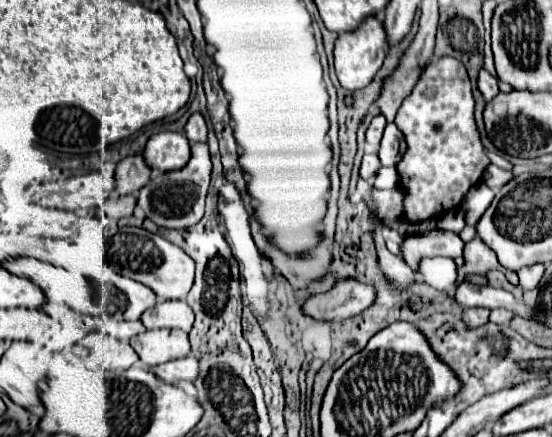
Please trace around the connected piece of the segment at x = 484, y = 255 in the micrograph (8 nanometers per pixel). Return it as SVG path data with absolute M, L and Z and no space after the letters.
M478 236L466 244L464 248L464 264L458 266L458 278L466 278L470 274L488 274L490 270L500 270L504 273L508 281L517 286L519 284L518 275L508 268L504 268L498 258L496 258L496 252L490 250Z

